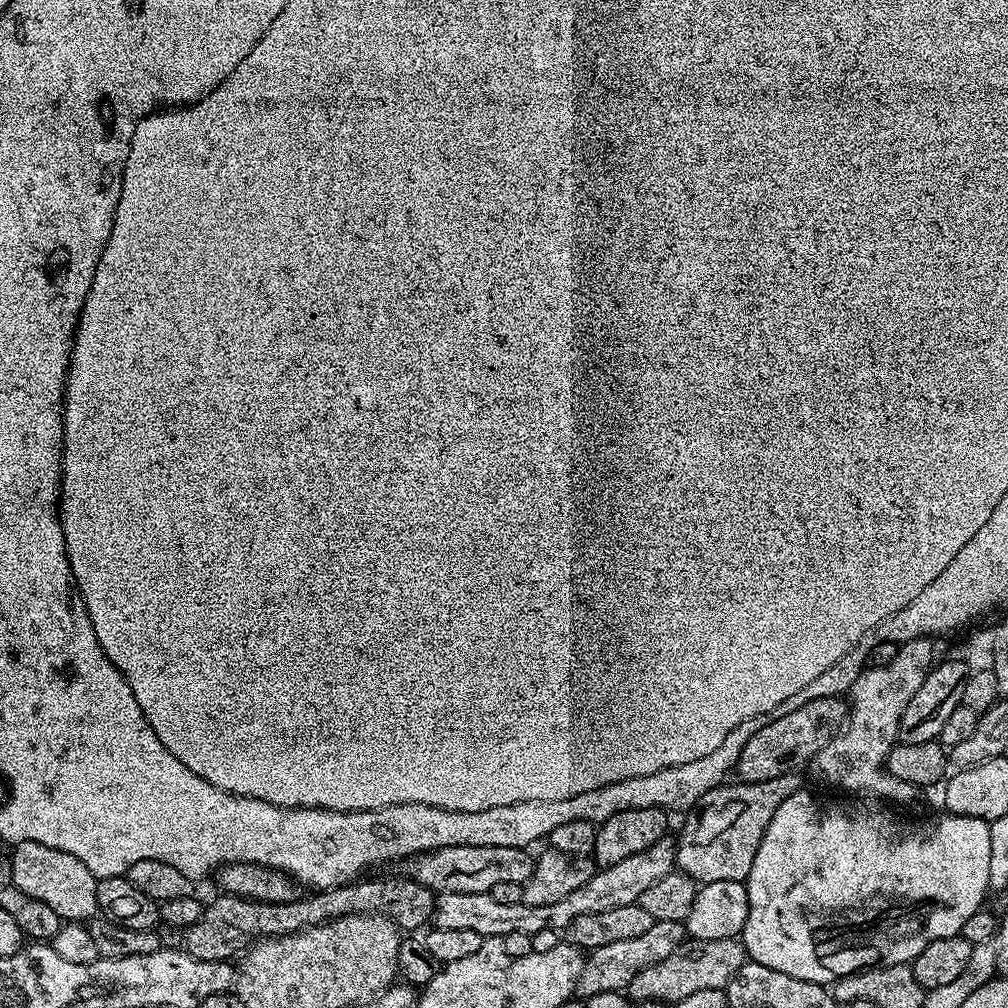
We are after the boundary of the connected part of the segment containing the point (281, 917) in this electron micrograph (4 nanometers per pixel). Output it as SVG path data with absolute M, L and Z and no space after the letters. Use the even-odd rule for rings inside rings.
M391 875L384 876L381 880L360 878L355 882L341 884L338 888L316 890L308 894L312 896L301 895L297 899L281 904L248 900L244 896L220 894L213 904L209 903L205 907L202 918L198 918L194 926L183 929L183 951L189 952L191 956L199 960L231 961L237 954L243 953L245 949L255 944L257 940L270 936L294 934L330 920L352 916L356 912L374 912L377 916L385 916L387 920L393 920L397 928L401 930L420 927L423 929L433 919L436 910L436 896L432 889L406 876Z

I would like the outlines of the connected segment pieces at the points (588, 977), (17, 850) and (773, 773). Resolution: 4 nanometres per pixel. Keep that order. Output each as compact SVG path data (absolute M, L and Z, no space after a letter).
M653 922L650 930L639 938L629 938L622 942L610 942L607 946L593 949L586 957L582 974L576 984L575 993L579 997L592 997L594 994L606 992L623 993L628 983L646 966L654 966L654 962L662 962L662 958L670 958L674 950L685 943L686 928L678 922Z
M22 842L11 849L10 855L11 887L22 890L22 894L30 894L30 898L38 898L38 902L46 902L46 906L50 906L50 910L54 910L64 922L88 922L97 915L98 881L82 862L78 862L78 858L74 858L74 854L42 846L42 842Z
M831 696L830 698L814 698L814 702L806 702L806 706L798 706L791 714L782 714L782 718L769 720L746 746L742 746L742 754L738 758L734 772L743 783L766 782L770 778L778 778L787 772L795 772L811 765L826 742L830 742L840 733L848 718L847 699Z

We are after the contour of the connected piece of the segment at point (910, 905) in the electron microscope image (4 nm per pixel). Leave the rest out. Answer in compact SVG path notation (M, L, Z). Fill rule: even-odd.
M807 790L790 794L790 798L786 798L786 802L778 806L778 810L774 810L774 818L770 818L770 826L766 826L766 834L758 846L758 854L754 854L754 866L750 866L750 874L746 881L748 917L742 933L742 943L747 959L770 970L790 974L790 978L825 986L831 986L836 980L855 972L862 972L866 968L908 964L916 959L917 952L921 952L931 940L959 936L962 926L966 926L966 918L981 911L983 904L980 903L983 902L984 895L989 895L990 892L988 883L992 826L989 821L951 814L943 814L944 816L938 817L937 820L907 820L906 817L891 812L896 811L891 807L881 806L876 802L861 802L856 798L840 799L844 800L819 800L818 797L811 796Z

